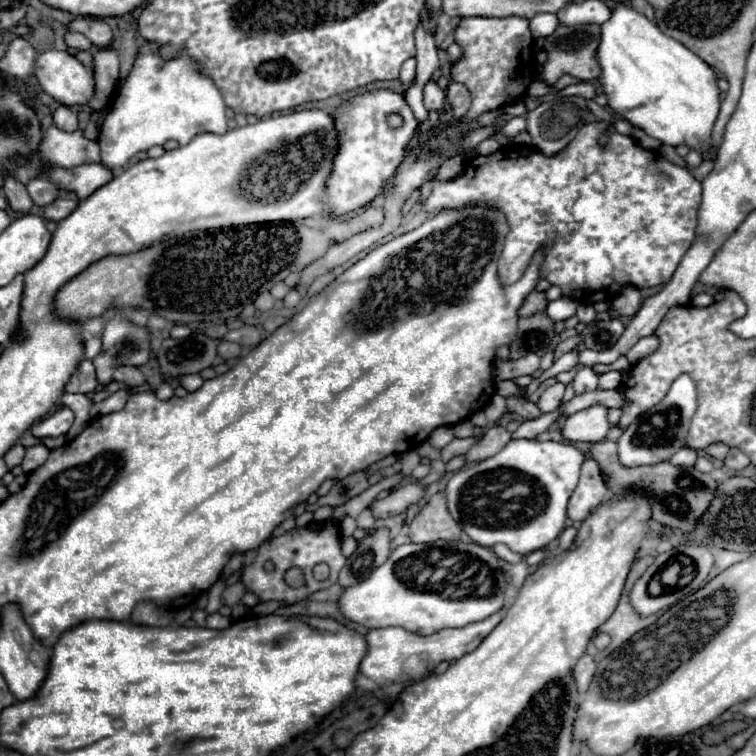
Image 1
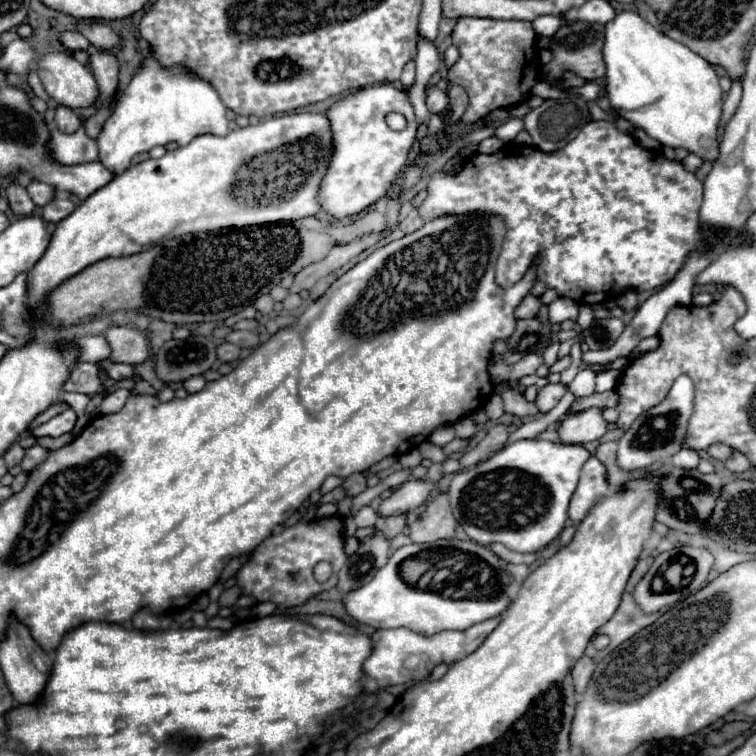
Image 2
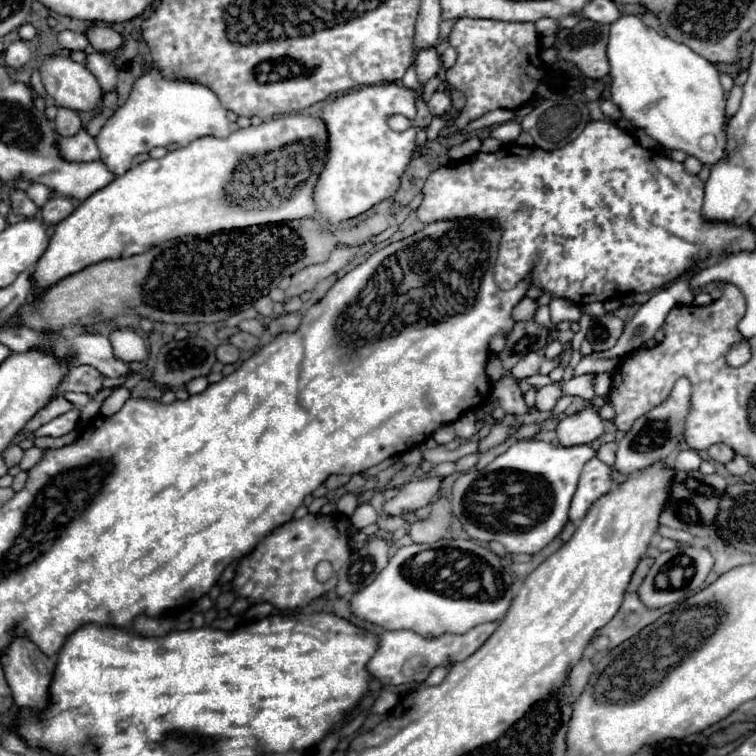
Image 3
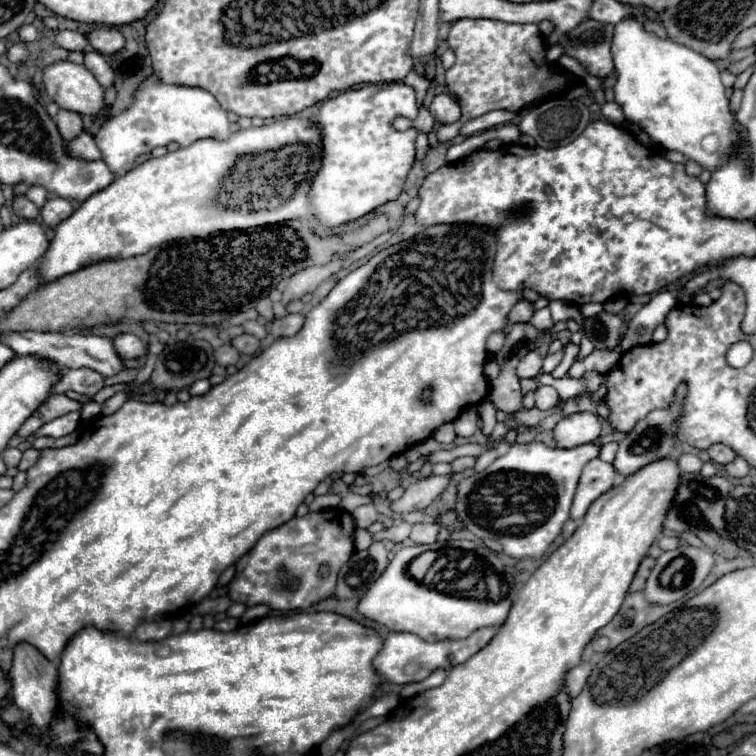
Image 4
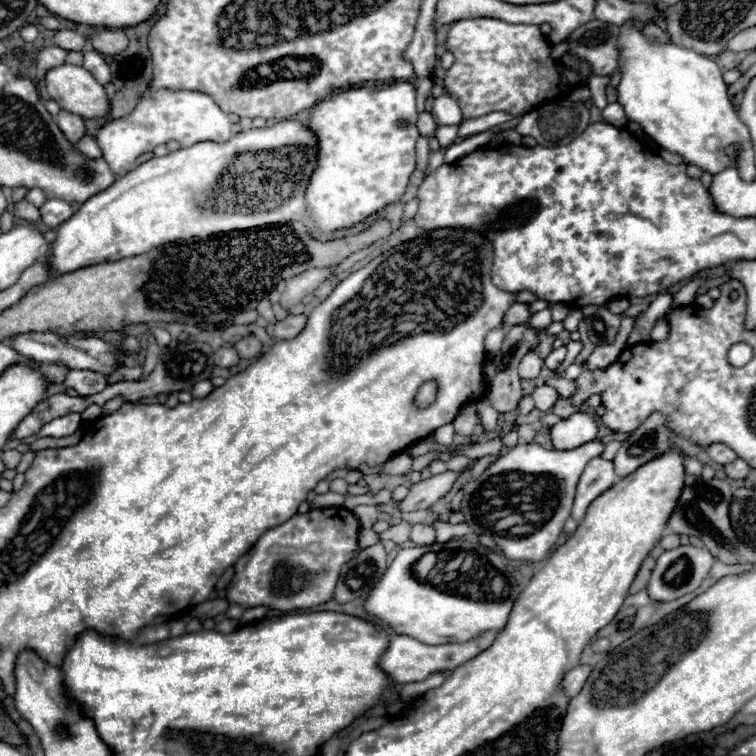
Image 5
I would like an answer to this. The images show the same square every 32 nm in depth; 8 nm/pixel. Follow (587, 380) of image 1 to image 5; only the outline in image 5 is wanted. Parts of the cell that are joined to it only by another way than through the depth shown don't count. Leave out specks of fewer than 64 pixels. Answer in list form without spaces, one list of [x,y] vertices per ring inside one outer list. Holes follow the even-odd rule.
[[[548,378],[546,384],[552,384],[554,388],[558,388],[558,392],[560,392],[562,398],[568,398],[576,390],[576,384],[572,380],[566,380],[566,378],[556,378],[556,380]]]

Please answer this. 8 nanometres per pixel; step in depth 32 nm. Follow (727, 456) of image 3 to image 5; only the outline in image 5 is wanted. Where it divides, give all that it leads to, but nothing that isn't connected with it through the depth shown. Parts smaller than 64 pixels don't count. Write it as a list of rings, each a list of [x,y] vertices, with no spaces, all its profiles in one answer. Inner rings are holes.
[[[710,444],[708,448],[706,448],[706,452],[708,452],[708,456],[714,460],[714,462],[718,462],[718,464],[730,464],[730,462],[734,462],[738,456],[736,456],[736,452],[732,450],[732,448],[728,448],[726,444]]]

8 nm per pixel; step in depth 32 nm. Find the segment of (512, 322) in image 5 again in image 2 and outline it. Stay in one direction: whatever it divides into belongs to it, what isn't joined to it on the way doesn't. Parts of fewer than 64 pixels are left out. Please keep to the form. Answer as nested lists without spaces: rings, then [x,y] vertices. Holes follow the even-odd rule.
[[[528,294],[528,296],[520,302],[520,306],[516,308],[514,316],[516,316],[518,320],[524,320],[524,318],[534,318],[534,316],[536,316],[536,312],[540,310],[540,306],[542,306],[542,304],[540,304],[540,300]]]

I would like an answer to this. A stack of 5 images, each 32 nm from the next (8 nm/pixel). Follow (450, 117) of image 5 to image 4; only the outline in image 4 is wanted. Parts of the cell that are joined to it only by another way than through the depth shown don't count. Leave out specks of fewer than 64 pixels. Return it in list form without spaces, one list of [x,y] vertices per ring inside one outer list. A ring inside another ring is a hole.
[[[442,92],[438,96],[434,96],[432,104],[430,104],[430,112],[432,116],[442,122],[442,124],[452,124],[452,122],[458,122],[460,120],[460,106],[458,102],[448,94],[448,92]]]

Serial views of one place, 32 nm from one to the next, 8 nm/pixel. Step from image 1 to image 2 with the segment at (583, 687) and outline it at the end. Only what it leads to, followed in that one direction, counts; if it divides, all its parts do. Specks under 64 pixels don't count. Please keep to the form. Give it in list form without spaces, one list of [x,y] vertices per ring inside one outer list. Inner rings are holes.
[[[582,656],[576,666],[572,668],[572,682],[574,682],[574,690],[578,694],[582,694],[590,682],[590,676],[594,672],[594,662],[588,656]]]

